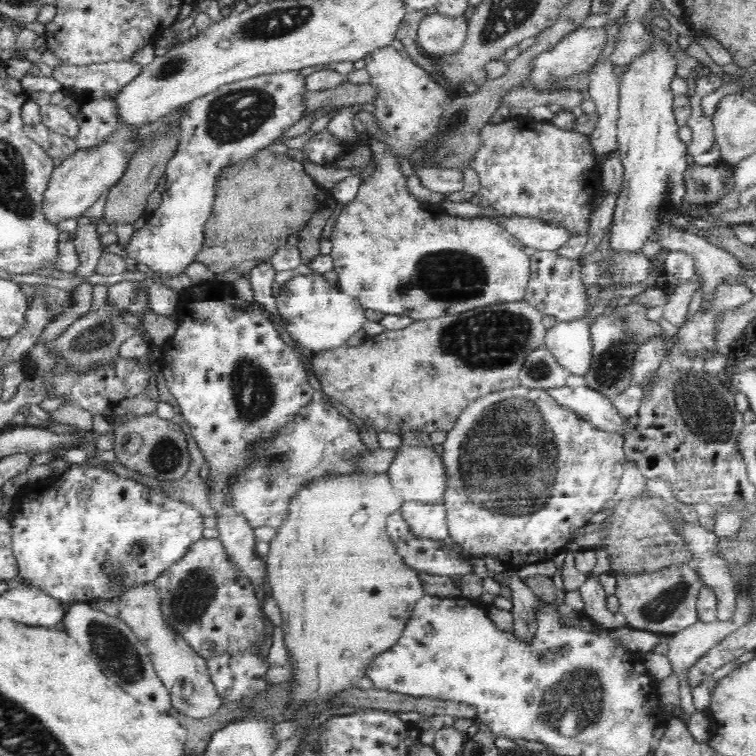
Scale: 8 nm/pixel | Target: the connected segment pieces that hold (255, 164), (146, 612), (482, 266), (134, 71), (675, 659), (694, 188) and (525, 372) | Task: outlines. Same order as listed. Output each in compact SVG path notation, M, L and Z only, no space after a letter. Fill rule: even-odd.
M272 149L261 150L258 156L252 156L250 160L224 168L215 184L214 210L211 210L210 218L207 220L203 246L195 261L202 262L214 274L238 268L240 272L244 272L246 278L258 263L270 259L278 248L286 246L292 234L302 232L304 225L332 195L330 189L322 188L306 173L301 160L289 158L286 154L278 154Z
M142 584L138 588L126 590L115 604L120 610L119 619L128 625L146 646L156 674L170 691L171 707L194 719L206 719L216 714L223 706L224 698L215 689L207 660L200 657L174 629L166 625L155 585Z
M369 142L368 146L373 152L373 162L376 164L376 169L370 177L363 180L353 200L345 204L331 232L330 240L333 245L331 257L333 258L333 268L338 274L337 288L344 292L344 294L354 298L354 301L362 306L362 308L365 308L365 310L376 310L376 312L383 312L385 315L400 314L402 316L409 316L416 321L455 315L472 310L473 308L487 307L492 304L522 301L530 280L530 256L524 253L523 245L492 219L452 216L449 212L443 210L441 206L423 203L422 200L416 199L410 193L406 184L407 178L401 172L397 160L394 159L394 156L391 156L387 145L382 142Z
M110 61L85 66L66 65L53 68L52 76L65 90L80 89L86 94L103 93L115 98L120 89L137 77L142 66L135 61Z
M737 596L736 614L729 622L715 622L715 623L702 623L696 622L692 626L682 628L678 632L674 632L669 635L669 650L667 658L670 660L672 670L678 677L678 683L680 683L680 708L683 711L684 716L681 720L684 723L688 723L691 720L693 714L697 712L696 706L693 702L691 682L688 678L688 671L693 664L696 664L700 658L706 656L714 646L720 644L726 636L730 636L730 633L745 626L751 619L754 611L752 609L752 600L747 596Z
M710 164L710 166L687 166L684 172L684 204L705 204L714 206L724 194L732 192L736 182L736 166L730 164ZM698 184L707 186L707 191L698 189Z
M542 346L535 348L526 357L519 382L523 388L548 390L566 386L566 379L570 375L558 364L554 355Z

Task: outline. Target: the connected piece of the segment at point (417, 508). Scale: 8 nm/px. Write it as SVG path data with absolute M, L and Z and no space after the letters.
M404 501L400 513L414 537L434 540L450 538L444 503L426 505Z

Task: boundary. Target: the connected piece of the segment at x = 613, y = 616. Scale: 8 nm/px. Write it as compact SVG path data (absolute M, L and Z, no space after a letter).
M590 575L579 591L586 605L581 615L586 616L592 624L610 632L629 627L625 617L608 609L608 597L599 582L598 575Z

